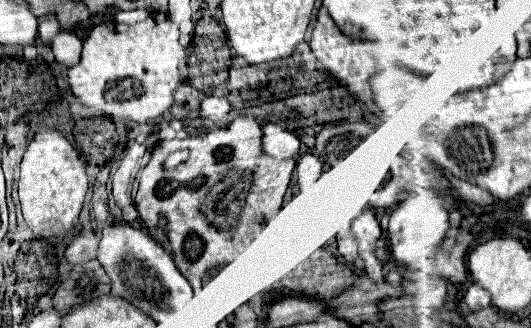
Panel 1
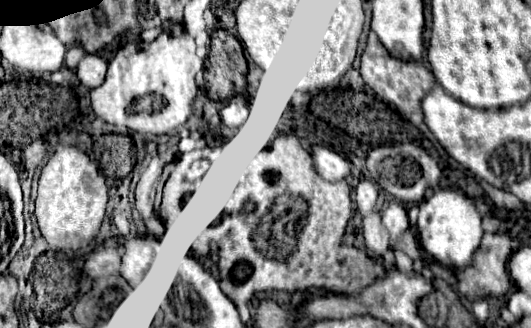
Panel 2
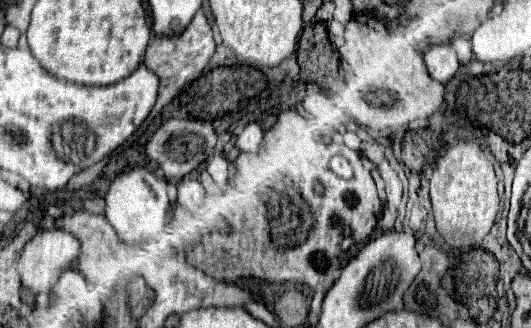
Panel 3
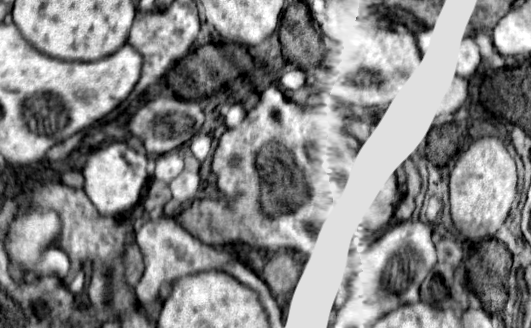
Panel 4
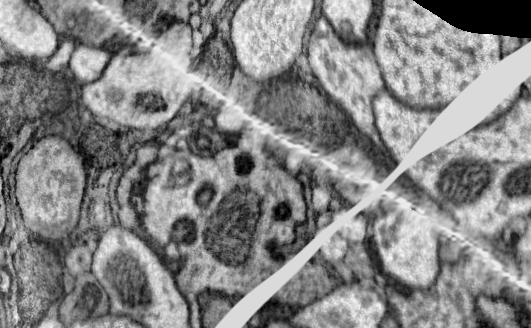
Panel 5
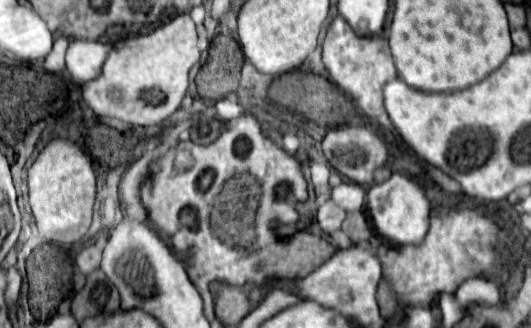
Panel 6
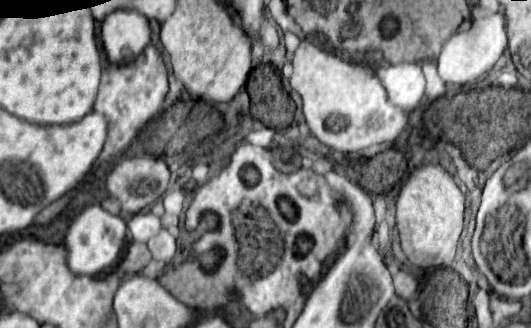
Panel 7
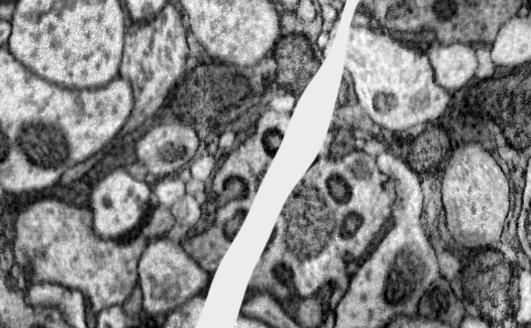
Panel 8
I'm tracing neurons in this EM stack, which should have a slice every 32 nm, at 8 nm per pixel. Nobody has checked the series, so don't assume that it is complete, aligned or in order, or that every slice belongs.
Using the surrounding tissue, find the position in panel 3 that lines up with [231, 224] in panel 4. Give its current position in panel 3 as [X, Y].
[243, 260]

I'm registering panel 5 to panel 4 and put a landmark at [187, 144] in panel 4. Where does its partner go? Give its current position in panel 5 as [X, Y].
[335, 196]

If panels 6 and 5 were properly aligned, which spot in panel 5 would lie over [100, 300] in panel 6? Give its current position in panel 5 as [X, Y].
[89, 305]

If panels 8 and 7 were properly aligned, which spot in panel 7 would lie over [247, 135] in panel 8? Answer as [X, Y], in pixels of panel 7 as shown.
[221, 169]

